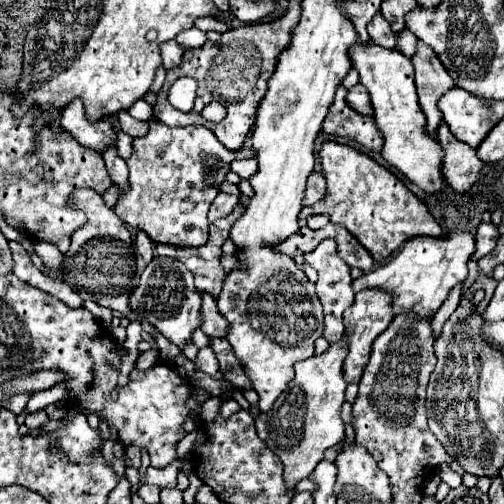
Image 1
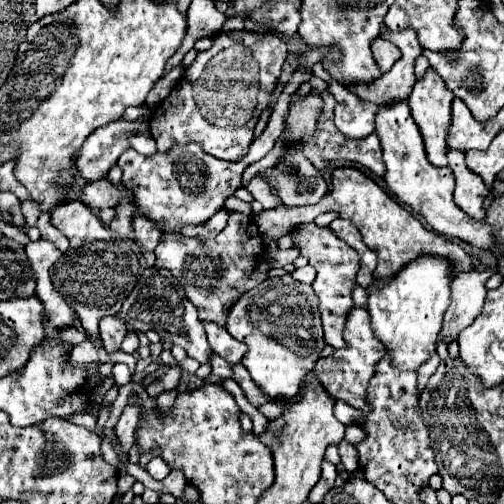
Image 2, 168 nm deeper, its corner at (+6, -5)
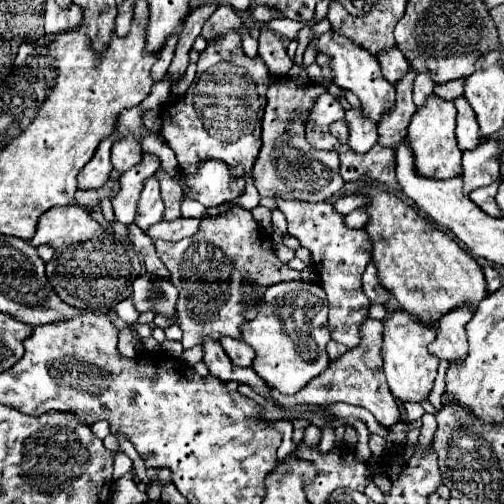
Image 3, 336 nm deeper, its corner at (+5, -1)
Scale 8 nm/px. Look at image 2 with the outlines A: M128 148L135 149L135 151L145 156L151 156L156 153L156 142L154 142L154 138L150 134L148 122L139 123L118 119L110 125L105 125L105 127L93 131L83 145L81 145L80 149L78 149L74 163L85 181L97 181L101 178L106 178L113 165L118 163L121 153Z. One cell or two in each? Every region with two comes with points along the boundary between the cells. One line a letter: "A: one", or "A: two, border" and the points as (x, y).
A: two, border (149, 133), (132, 131), (127, 136), (130, 147)

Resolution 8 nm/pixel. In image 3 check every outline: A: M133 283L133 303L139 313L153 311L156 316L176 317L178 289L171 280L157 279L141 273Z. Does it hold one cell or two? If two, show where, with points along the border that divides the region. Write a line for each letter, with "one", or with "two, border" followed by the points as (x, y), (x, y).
A: one

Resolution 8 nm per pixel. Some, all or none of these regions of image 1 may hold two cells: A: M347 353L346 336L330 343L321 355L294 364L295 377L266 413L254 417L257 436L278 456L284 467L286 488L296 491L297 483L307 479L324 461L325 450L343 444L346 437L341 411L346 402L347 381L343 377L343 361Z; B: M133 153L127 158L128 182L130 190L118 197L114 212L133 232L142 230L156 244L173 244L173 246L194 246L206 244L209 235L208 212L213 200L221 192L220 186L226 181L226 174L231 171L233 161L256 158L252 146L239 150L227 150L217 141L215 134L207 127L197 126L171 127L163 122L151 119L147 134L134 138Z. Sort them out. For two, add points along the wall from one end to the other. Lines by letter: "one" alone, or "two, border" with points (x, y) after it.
A: one
B: one

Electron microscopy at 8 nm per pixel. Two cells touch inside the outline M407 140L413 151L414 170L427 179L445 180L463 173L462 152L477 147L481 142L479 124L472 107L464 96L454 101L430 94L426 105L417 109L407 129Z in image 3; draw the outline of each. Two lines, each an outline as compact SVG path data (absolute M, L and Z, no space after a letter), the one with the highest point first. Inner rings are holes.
M430 94L426 105L417 109L407 129L407 140L413 151L414 170L427 179L445 180L463 173L462 152L455 137L457 109L453 101Z
M464 96L453 101L457 109L455 137L461 151L477 147L481 142L479 137L479 124L472 107Z

